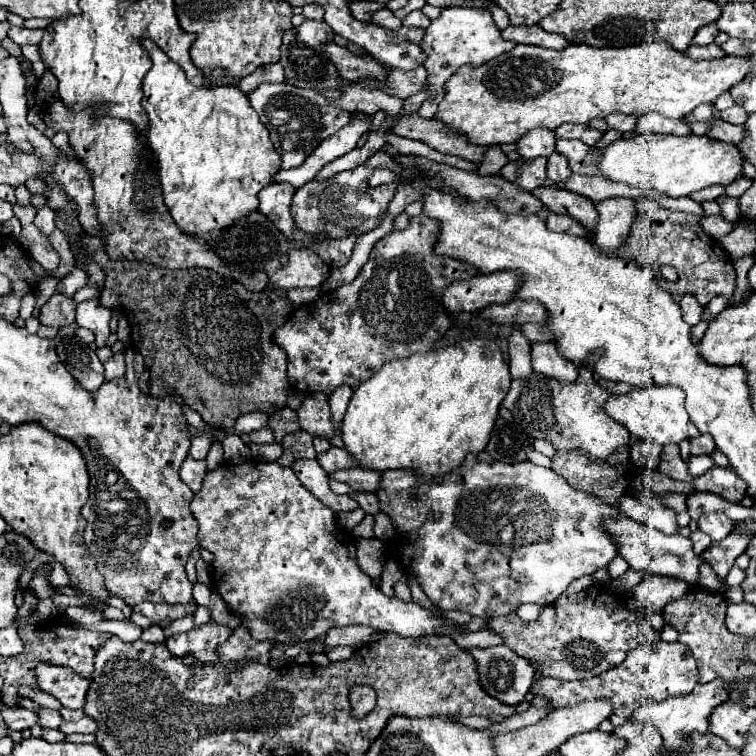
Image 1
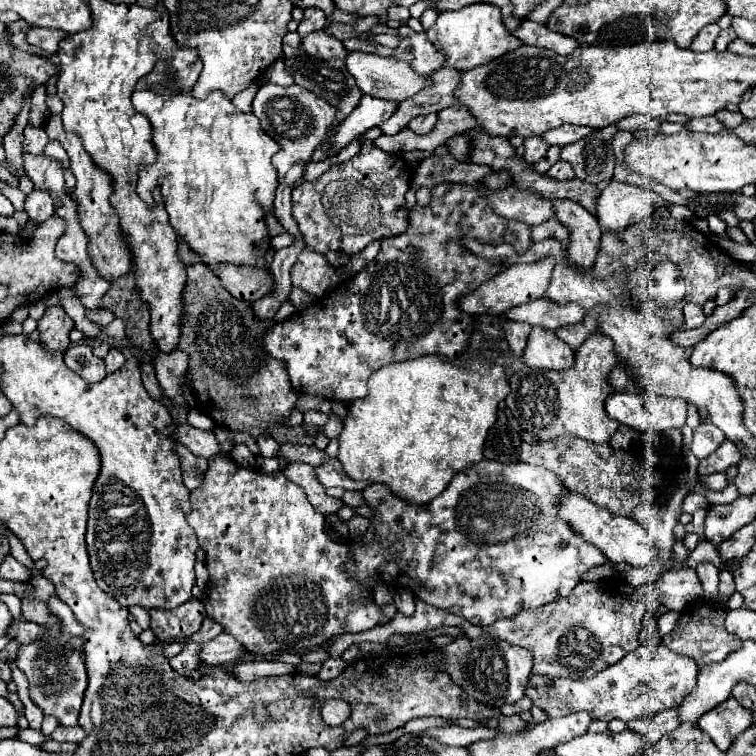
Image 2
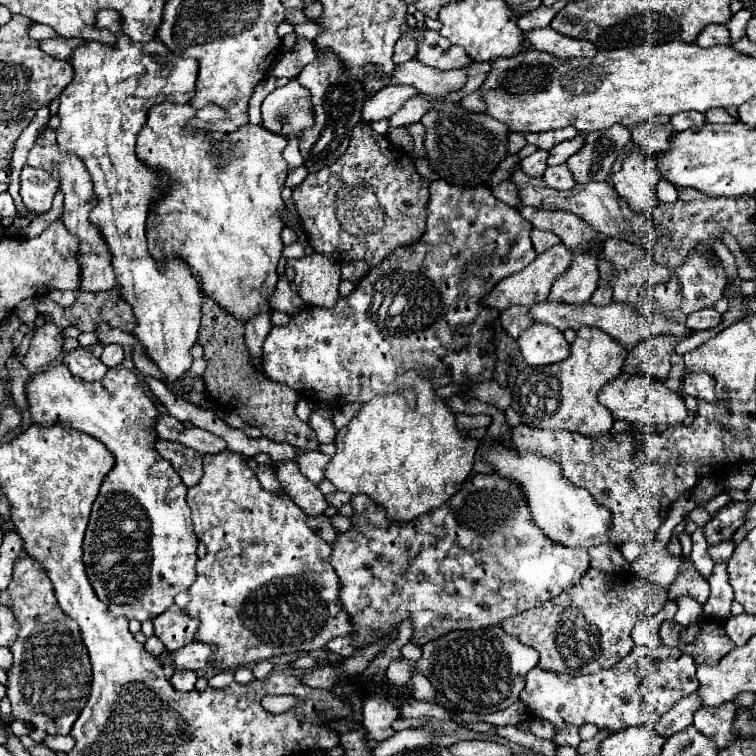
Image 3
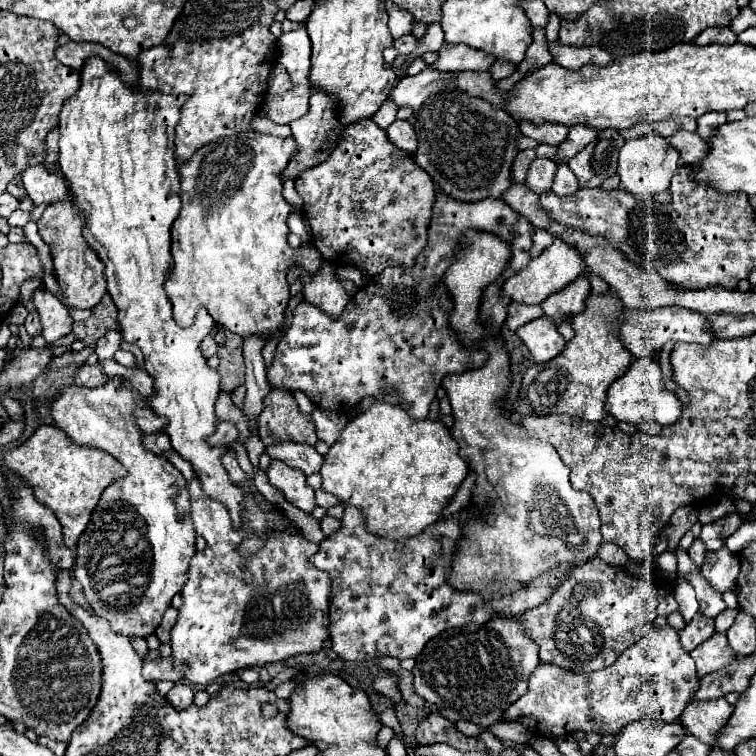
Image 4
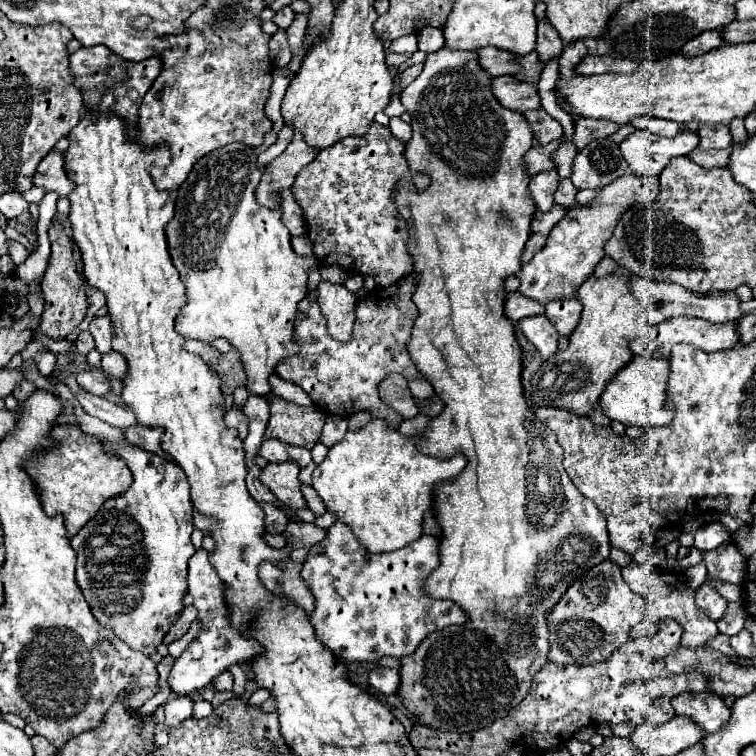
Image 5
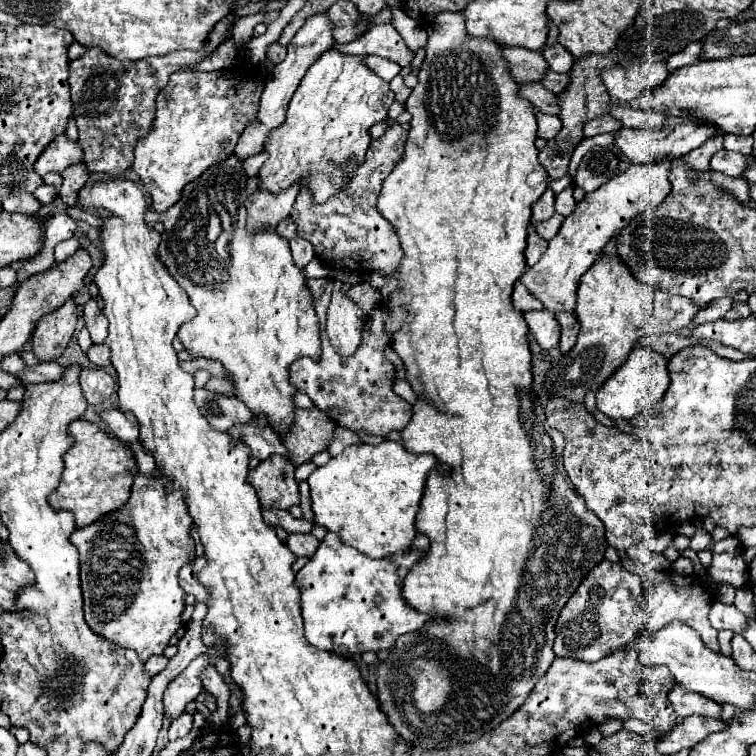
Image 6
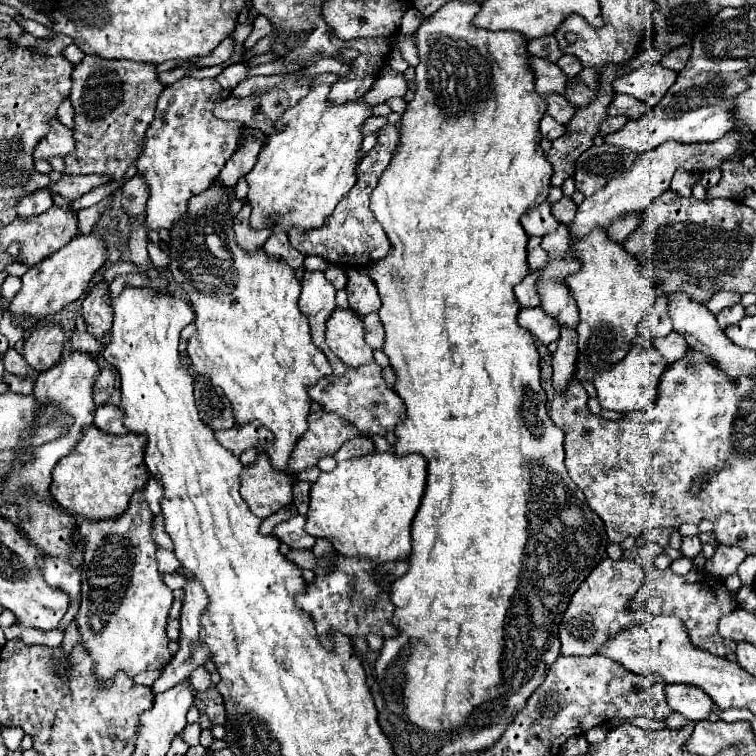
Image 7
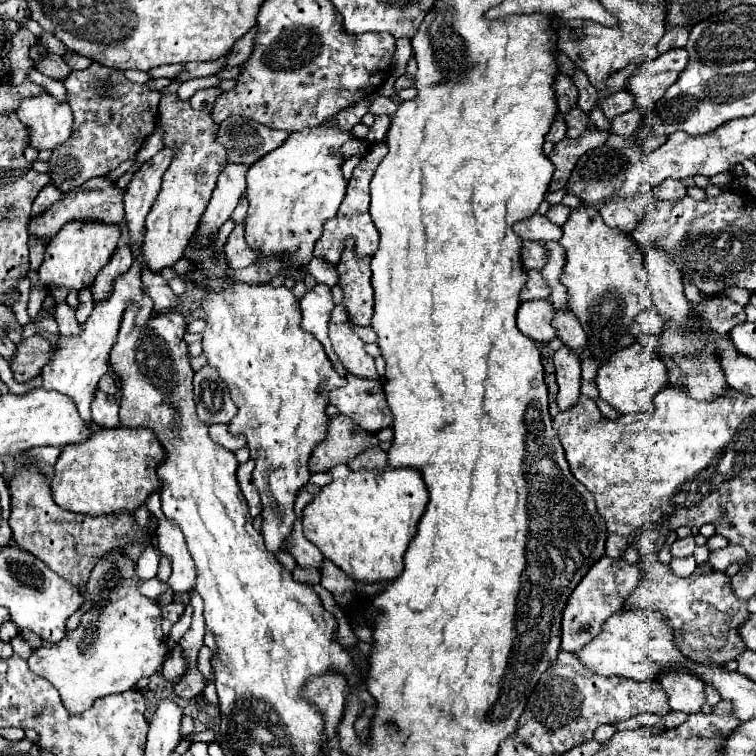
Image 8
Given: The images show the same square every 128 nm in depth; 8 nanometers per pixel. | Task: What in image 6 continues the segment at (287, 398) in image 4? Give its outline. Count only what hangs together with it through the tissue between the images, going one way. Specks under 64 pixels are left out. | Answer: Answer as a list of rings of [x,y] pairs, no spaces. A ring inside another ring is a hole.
[[[318,408],[296,410],[296,420],[288,436],[282,438],[282,444],[288,450],[288,460],[292,466],[310,462],[314,454],[328,450],[330,438],[334,436],[336,422],[328,418],[326,412]]]

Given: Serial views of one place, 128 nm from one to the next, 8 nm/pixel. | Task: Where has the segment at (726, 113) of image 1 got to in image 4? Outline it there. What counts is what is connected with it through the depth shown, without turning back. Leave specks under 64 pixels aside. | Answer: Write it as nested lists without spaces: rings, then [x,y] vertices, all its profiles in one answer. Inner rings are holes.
[[[710,112],[710,114],[704,114],[702,118],[696,120],[698,122],[698,128],[696,128],[696,134],[700,138],[710,138],[710,134],[714,134],[714,130],[722,124],[726,124],[726,114],[718,114],[718,112]]]

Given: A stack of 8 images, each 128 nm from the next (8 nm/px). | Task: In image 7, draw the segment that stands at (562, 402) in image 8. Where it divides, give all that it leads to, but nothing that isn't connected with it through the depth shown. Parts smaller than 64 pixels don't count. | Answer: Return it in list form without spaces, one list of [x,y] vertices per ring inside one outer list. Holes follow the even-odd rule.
[[[562,328],[558,350],[554,352],[552,366],[554,366],[554,388],[556,392],[566,392],[570,378],[574,376],[574,362],[578,356],[578,334],[572,328]]]

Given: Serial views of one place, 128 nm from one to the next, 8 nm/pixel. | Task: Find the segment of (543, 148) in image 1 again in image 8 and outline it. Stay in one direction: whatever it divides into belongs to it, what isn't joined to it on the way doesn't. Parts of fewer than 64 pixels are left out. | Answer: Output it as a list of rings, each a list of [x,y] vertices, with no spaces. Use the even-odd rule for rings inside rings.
[[[534,214],[532,218],[526,218],[522,222],[516,222],[512,230],[522,238],[522,240],[538,240],[538,242],[548,242],[548,240],[560,240],[562,228],[552,224],[546,216]]]

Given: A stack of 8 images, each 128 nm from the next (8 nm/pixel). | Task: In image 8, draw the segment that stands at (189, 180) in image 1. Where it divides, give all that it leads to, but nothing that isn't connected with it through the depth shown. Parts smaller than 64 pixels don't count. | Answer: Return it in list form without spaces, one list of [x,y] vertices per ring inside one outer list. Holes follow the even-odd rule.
[[[212,238],[212,244],[208,246],[208,250],[198,252],[198,250],[192,248],[192,244],[190,244],[190,246],[186,248],[186,252],[184,252],[184,256],[186,256],[188,260],[196,262],[196,266],[198,266],[196,272],[190,274],[190,276],[196,278],[198,282],[206,284],[208,288],[212,288],[212,292],[206,294],[206,302],[204,302],[204,306],[202,306],[204,312],[206,312],[206,330],[204,330],[204,334],[202,334],[202,336],[204,336],[204,338],[202,338],[202,344],[204,344],[204,356],[208,358],[210,366],[214,366],[214,368],[220,372],[220,378],[222,378],[222,380],[226,382],[226,386],[230,388],[232,400],[234,400],[234,404],[238,406],[238,414],[236,414],[234,420],[230,422],[230,434],[234,434],[234,436],[242,434],[242,436],[246,438],[246,442],[248,442],[246,446],[250,448],[250,456],[256,460],[256,468],[254,468],[254,482],[256,482],[256,486],[258,486],[258,492],[260,492],[260,496],[262,496],[262,504],[264,504],[264,510],[262,510],[262,518],[264,518],[264,522],[262,522],[262,536],[264,536],[266,548],[268,548],[272,554],[280,554],[280,552],[286,552],[286,550],[288,550],[286,544],[288,544],[288,540],[290,540],[292,526],[294,526],[294,522],[296,522],[296,514],[294,514],[294,500],[296,500],[300,488],[304,488],[304,486],[308,484],[310,476],[312,476],[312,472],[308,470],[310,454],[312,454],[314,448],[316,448],[316,446],[326,438],[326,430],[328,430],[326,426],[328,426],[328,422],[330,422],[330,418],[328,418],[328,414],[326,414],[328,394],[330,394],[330,390],[334,390],[334,388],[338,388],[338,386],[344,386],[344,384],[346,384],[346,378],[338,376],[338,372],[332,368],[328,356],[324,354],[322,344],[320,344],[318,340],[314,340],[312,334],[308,334],[308,332],[304,332],[304,330],[300,328],[300,306],[298,306],[298,300],[294,298],[292,290],[288,290],[286,286],[278,286],[278,288],[274,288],[274,286],[270,286],[270,284],[262,284],[262,286],[226,284],[226,278],[230,276],[230,270],[226,268],[224,254],[214,256],[214,242],[216,242],[216,238]]]

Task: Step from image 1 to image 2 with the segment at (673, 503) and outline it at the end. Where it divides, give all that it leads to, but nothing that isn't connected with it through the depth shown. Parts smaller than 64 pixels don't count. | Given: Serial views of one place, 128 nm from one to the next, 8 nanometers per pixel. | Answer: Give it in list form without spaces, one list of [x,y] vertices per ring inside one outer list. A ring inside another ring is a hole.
[[[690,493],[686,495],[683,501],[683,511],[693,514],[700,507],[708,507],[709,502],[699,493]]]

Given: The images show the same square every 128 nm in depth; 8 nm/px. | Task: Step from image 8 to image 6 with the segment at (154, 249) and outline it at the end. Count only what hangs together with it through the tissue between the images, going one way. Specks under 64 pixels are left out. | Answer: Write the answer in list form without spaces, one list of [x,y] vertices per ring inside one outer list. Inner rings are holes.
[[[182,68],[170,76],[170,82],[164,90],[156,96],[156,118],[152,122],[150,132],[138,140],[134,148],[134,164],[132,170],[140,176],[142,184],[146,186],[152,198],[152,210],[164,212],[166,208],[174,206],[178,198],[182,198],[182,190],[188,182],[200,178],[210,166],[230,158],[234,154],[234,146],[246,128],[248,122],[256,118],[258,102],[262,94],[262,86],[258,84],[258,74],[232,72],[232,70],[218,70],[218,72],[192,72],[190,68]]]

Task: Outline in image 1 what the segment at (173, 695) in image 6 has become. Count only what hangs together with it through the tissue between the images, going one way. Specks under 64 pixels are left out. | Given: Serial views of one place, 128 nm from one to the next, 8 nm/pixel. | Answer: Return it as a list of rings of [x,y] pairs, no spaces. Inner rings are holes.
[[[244,462],[240,466],[236,464],[220,464],[216,470],[208,470],[204,476],[204,484],[202,490],[198,494],[194,494],[194,500],[190,504],[190,512],[194,514],[194,520],[198,522],[198,542],[202,548],[210,550],[214,554],[214,562],[212,562],[212,582],[218,590],[218,594],[222,596],[222,600],[226,602],[226,606],[230,608],[230,612],[234,616],[242,618],[242,626],[246,626],[250,630],[250,634],[256,640],[272,640],[276,644],[298,644],[298,642],[310,642],[310,640],[320,640],[326,636],[326,632],[330,628],[336,626],[350,626],[350,624],[362,624],[362,626],[370,626],[378,632],[394,632],[398,636],[410,636],[410,638],[418,638],[424,634],[434,634],[440,632],[442,628],[446,628],[446,618],[436,618],[432,612],[424,610],[422,606],[414,604],[414,602],[402,602],[398,598],[388,598],[384,596],[378,588],[374,588],[370,576],[366,576],[358,564],[356,564],[356,552],[350,552],[344,538],[340,536],[338,528],[336,528],[336,516],[332,510],[328,510],[326,506],[322,506],[322,502],[318,502],[296,478],[292,468],[282,468],[276,462]]]

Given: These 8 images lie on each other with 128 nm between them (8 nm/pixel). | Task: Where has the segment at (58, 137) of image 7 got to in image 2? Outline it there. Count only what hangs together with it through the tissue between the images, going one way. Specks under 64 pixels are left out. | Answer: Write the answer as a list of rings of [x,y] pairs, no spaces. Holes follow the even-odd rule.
[[[28,124],[24,130],[24,142],[26,142],[26,150],[30,150],[30,154],[42,154],[44,146],[48,144],[44,128],[34,128]],[[34,188],[30,194],[26,194],[24,210],[28,212],[30,220],[36,220],[36,222],[48,220],[54,214],[54,202],[50,198],[50,192]]]

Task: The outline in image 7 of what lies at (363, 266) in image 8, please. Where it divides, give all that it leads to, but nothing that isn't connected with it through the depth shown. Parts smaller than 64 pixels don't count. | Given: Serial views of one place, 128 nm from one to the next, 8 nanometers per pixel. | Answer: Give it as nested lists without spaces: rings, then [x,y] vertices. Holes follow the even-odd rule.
[[[348,268],[346,276],[348,276],[346,294],[348,294],[350,310],[354,310],[360,318],[368,316],[370,312],[378,312],[380,296],[378,296],[376,284],[370,280],[366,268]]]

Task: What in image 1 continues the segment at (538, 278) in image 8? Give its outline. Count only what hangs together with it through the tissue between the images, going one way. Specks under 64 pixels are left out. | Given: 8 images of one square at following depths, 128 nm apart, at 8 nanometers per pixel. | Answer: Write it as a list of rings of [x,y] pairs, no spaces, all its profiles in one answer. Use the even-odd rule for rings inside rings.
[[[514,328],[508,336],[508,354],[510,354],[510,374],[512,378],[526,378],[532,374],[530,366],[530,342],[520,328]]]

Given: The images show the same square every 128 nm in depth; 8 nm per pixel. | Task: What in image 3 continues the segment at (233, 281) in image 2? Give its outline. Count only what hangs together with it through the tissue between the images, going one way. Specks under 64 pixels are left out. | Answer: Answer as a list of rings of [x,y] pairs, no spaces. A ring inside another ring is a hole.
[[[282,276],[278,280],[278,286],[276,286],[276,292],[274,296],[270,298],[270,304],[274,310],[280,310],[280,312],[286,312],[286,314],[296,314],[304,308],[304,302],[302,298],[290,290],[290,282],[286,277]]]

